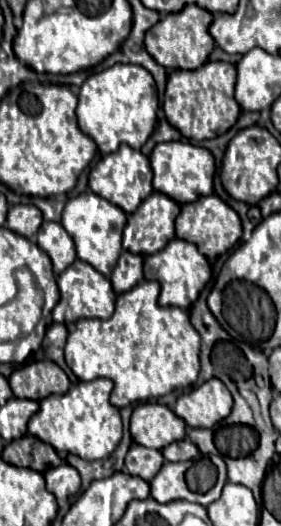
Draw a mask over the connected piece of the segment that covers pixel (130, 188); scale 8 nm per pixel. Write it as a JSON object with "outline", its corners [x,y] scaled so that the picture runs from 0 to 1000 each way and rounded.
{"outline":[[[431,276],[409,291],[367,295],[345,306],[345,314],[324,321],[317,359],[359,371],[367,378],[395,382],[402,390],[431,394],[445,405],[473,405],[544,367],[537,340],[544,340],[544,325],[537,325],[530,302],[502,287],[466,283],[459,276]]]}

